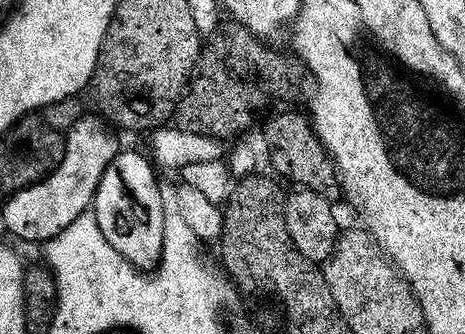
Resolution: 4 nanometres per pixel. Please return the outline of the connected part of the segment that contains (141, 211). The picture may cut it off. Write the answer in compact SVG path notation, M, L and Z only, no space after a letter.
M121 150L111 159L105 174L101 174L93 201L93 219L106 247L117 250L140 270L154 269L163 254L163 188L155 181L154 171L152 161L141 153Z

